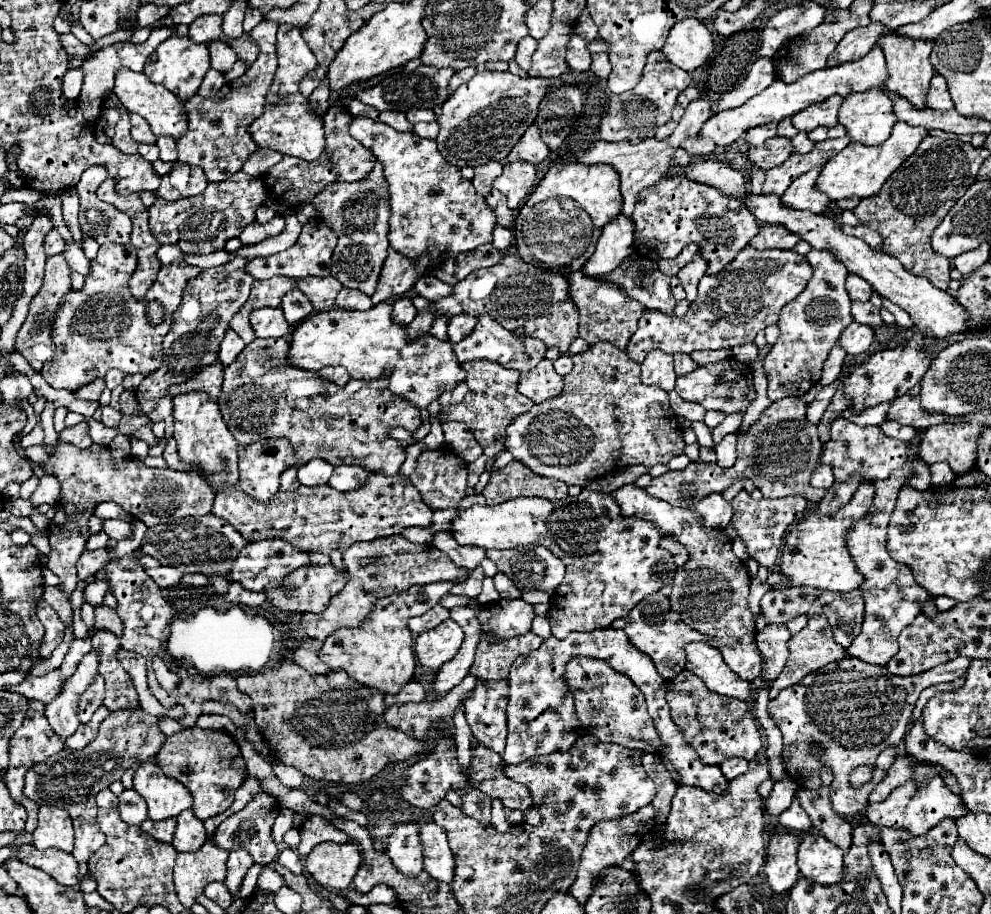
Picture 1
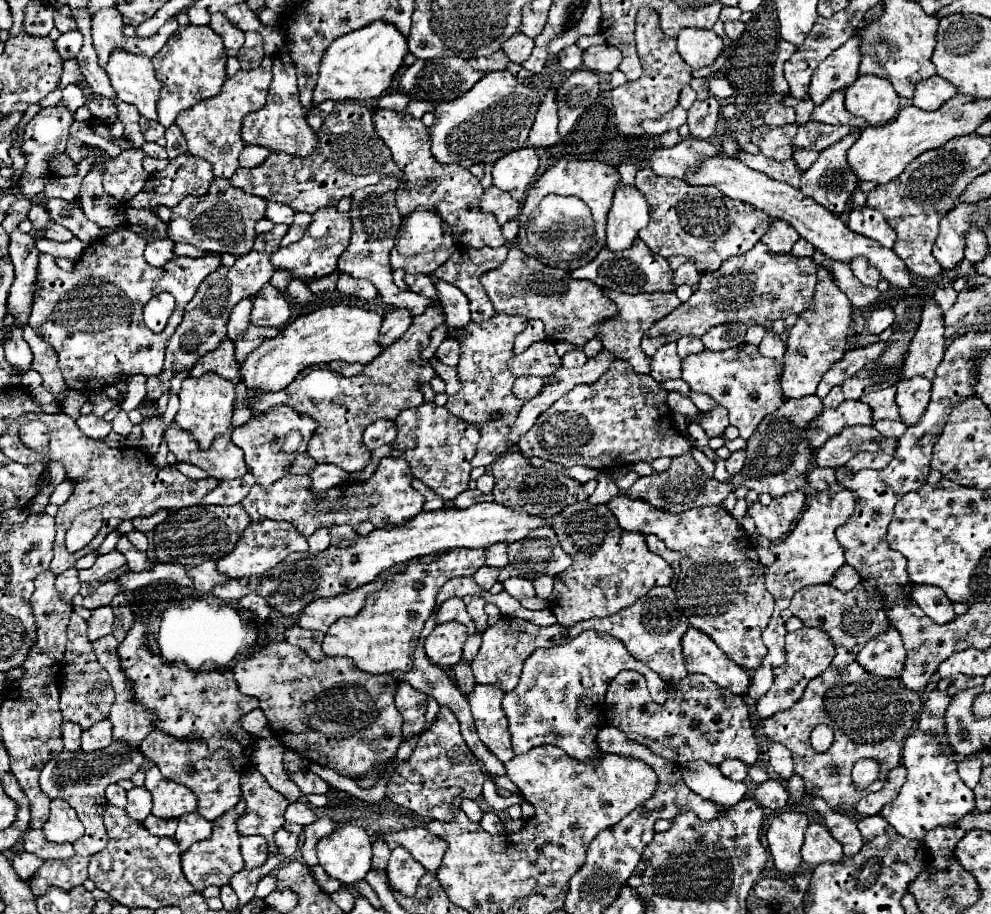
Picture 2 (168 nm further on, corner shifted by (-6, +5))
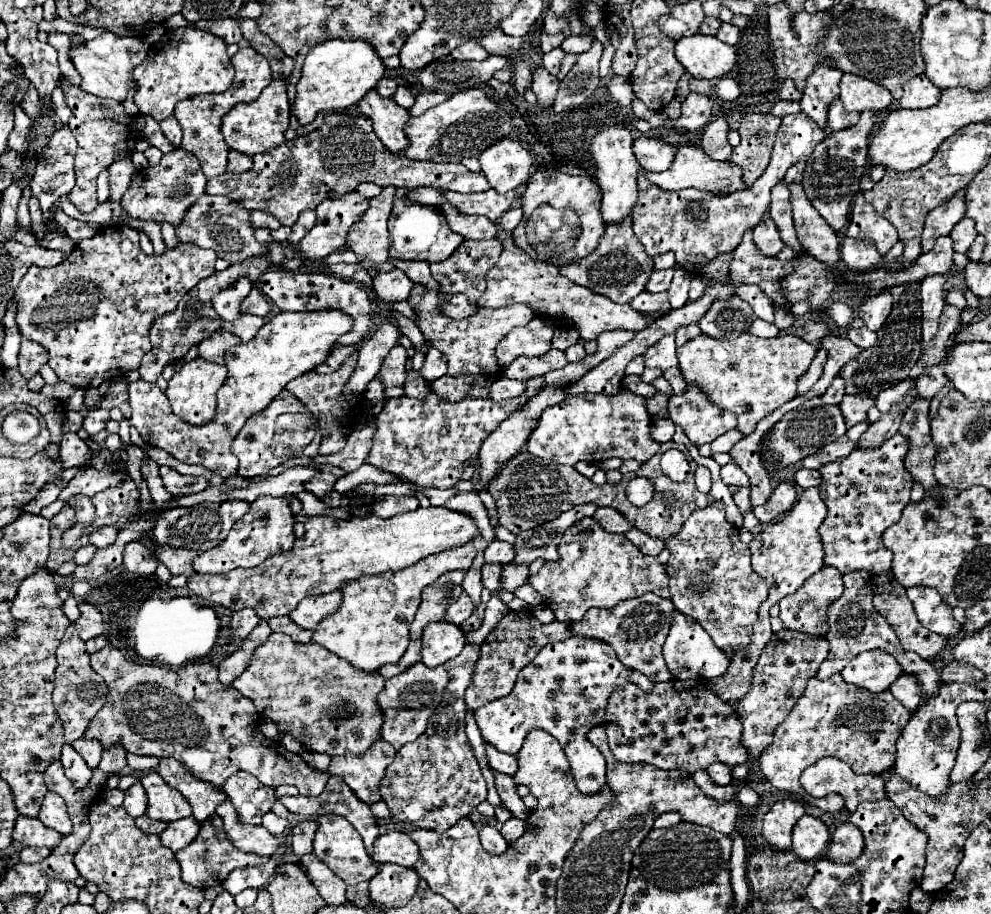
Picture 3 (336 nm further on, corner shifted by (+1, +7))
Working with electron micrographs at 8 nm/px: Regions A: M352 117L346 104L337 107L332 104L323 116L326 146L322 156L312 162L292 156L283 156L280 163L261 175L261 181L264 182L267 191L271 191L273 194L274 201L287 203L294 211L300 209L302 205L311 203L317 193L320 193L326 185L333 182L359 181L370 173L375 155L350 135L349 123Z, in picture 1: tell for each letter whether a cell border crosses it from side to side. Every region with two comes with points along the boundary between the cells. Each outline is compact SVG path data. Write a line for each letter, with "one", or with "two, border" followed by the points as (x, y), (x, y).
A: one

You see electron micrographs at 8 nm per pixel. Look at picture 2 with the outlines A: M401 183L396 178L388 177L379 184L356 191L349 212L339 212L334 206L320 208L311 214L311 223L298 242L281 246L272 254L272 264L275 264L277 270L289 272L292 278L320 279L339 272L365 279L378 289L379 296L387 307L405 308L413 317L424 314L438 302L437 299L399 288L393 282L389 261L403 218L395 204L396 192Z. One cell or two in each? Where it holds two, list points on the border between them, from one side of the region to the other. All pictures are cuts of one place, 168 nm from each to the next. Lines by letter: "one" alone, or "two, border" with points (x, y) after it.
A: two, border (349, 212), (351, 219), (350, 238), (347, 247), (337, 259), (336, 269), (338, 271)

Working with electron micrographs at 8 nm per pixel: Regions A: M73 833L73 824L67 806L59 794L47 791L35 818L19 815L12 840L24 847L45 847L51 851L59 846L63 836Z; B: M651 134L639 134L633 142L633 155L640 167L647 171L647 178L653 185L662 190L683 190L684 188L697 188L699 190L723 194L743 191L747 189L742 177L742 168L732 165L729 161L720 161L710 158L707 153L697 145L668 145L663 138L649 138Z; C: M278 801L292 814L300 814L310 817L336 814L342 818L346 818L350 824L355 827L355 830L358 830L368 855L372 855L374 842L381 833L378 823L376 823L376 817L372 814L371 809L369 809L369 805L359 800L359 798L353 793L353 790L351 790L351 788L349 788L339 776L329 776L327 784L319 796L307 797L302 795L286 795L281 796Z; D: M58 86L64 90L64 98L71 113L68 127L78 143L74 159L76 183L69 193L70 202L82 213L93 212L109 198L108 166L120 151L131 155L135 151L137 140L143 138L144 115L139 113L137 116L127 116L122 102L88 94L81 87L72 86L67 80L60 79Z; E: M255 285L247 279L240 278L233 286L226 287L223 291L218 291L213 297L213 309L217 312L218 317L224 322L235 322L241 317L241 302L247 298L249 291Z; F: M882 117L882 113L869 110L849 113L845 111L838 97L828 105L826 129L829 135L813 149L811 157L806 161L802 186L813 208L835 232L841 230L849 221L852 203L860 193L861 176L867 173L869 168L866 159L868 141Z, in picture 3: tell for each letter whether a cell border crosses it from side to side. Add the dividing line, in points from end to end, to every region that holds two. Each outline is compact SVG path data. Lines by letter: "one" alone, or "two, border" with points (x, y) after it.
A: two, border (36, 816), (45, 825), (63, 835)
B: two, border (680, 145), (673, 154), (673, 159), (667, 169), (647, 172)
C: one
D: two, border (107, 168), (96, 177), (96, 199), (100, 203)
E: one
F: two, border (860, 113), (857, 121), (852, 125), (840, 130), (829, 131)

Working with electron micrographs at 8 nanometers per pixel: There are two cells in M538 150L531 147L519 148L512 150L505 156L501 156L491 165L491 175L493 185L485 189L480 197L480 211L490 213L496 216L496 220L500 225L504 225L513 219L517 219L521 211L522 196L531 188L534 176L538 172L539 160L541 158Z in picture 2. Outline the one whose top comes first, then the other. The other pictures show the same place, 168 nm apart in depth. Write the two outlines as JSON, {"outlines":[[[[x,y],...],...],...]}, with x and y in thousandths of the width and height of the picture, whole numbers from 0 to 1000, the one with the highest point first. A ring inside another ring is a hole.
{"outlines":[[[[529,161],[499,175],[495,181],[497,202],[505,209],[513,210],[520,219],[527,219],[544,185],[546,171],[541,168],[544,168],[543,164]]],[[[496,202],[489,207],[484,216],[484,231],[501,236],[505,246],[509,246],[518,240],[522,240],[526,231],[526,222],[520,219],[513,210],[505,209]]]]}

